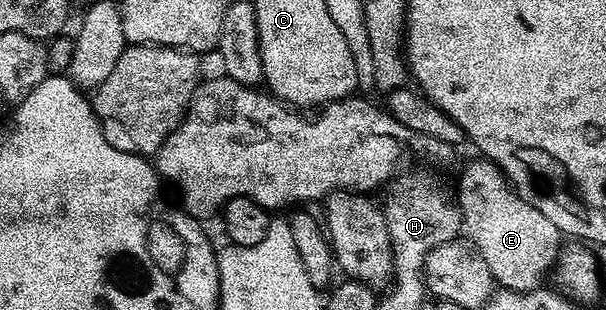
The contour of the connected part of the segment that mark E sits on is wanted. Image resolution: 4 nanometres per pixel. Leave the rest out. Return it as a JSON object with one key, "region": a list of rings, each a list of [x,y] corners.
{"region":[[[477,157],[474,163],[469,163],[461,171],[461,180],[457,183],[457,199],[455,195],[455,206],[461,210],[461,226],[463,228],[463,235],[471,244],[474,251],[477,251],[483,257],[483,261],[487,261],[487,269],[491,269],[493,274],[493,282],[498,288],[506,287],[512,291],[535,291],[542,286],[541,283],[545,279],[545,274],[554,270],[557,262],[557,256],[561,253],[563,246],[563,236],[561,230],[552,221],[547,221],[547,217],[543,217],[543,213],[539,213],[539,209],[535,209],[535,205],[531,205],[527,201],[523,201],[523,197],[519,197],[517,192],[509,186],[509,180],[494,163],[489,162],[484,157]]]}

